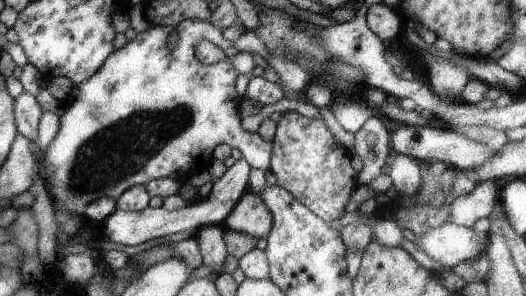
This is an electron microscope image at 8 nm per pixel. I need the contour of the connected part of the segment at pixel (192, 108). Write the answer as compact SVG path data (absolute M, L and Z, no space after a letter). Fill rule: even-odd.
M183 20L174 28L168 25L150 25L145 32L138 34L136 40L129 42L121 49L115 50L110 55L109 59L107 59L106 63L98 69L97 73L94 73L89 79L73 85L69 100L65 101L65 108L67 111L60 117L58 134L55 136L54 142L47 147L44 152L41 152L42 160L39 176L45 181L47 192L50 194L51 201L53 202L54 213L59 225L57 244L70 244L70 239L73 236L77 236L77 233L83 230L87 225L84 215L85 209L95 200L103 196L117 199L126 189L133 188L136 185L145 185L151 180L158 180L159 178L171 178L184 184L193 173L199 170L207 170L210 167L211 160L213 159L213 149L220 143L225 143L225 145L230 145L231 147L237 147L237 149L241 151L243 158L247 160L247 163L249 163L251 167L257 167L263 169L263 171L270 169L273 147L272 141L264 140L261 135L259 135L259 132L249 132L241 126L242 113L238 109L240 97L235 90L235 79L237 79L239 72L235 70L230 60L230 58L234 57L236 54L237 50L234 48L233 42L223 37L222 30L211 25L211 22L207 20ZM171 33L177 35L177 45L175 45L175 47L169 47L169 45L167 45ZM203 39L207 39L207 41L219 46L219 49L223 49L227 56L227 60L211 65L204 65L201 63L195 57L195 45L199 43L199 41L203 41Z

